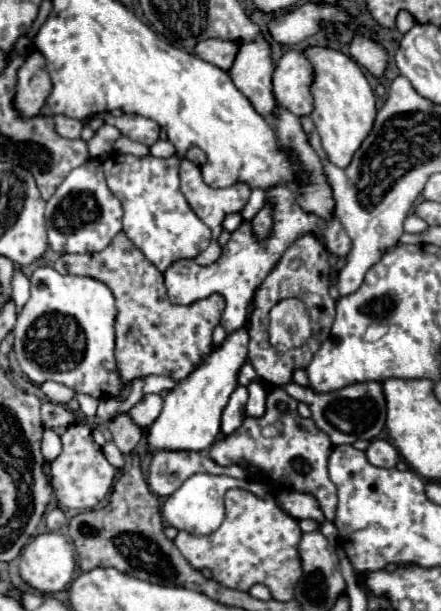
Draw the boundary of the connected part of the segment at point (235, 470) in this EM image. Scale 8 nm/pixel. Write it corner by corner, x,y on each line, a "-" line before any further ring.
157,452
149,466
149,488
157,492
157,496
171,496
189,476
197,472
225,474
241,480
249,478
247,468
237,464
219,466
199,452

